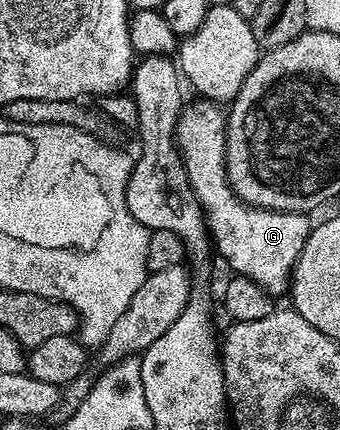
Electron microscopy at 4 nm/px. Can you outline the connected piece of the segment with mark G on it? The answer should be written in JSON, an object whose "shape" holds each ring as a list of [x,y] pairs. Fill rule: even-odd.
{"shape":[[[200,97],[184,108],[181,120],[177,123],[175,136],[176,146],[181,152],[181,160],[185,162],[187,177],[191,181],[191,189],[203,209],[209,224],[212,246],[225,258],[233,275],[242,275],[255,285],[263,285],[267,293],[274,297],[288,292],[293,277],[293,266],[299,261],[299,253],[303,253],[303,245],[311,230],[310,216],[300,211],[268,211],[262,207],[248,207],[239,196],[233,193],[233,187],[225,178],[225,124],[227,115],[218,104]]]}

